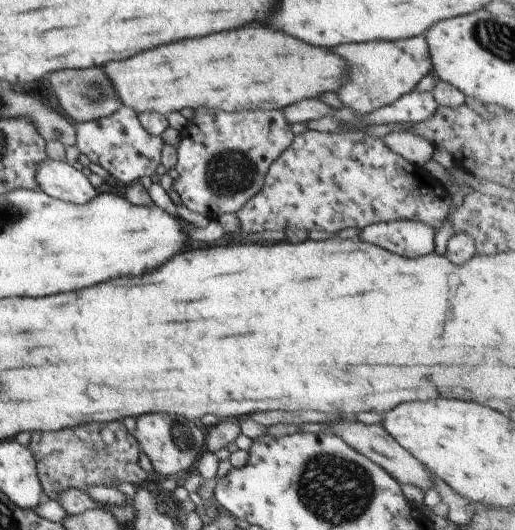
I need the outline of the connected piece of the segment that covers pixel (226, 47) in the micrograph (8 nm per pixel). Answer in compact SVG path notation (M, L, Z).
M248 26L236 28L232 32L218 32L192 40L178 40L176 44L166 44L160 48L150 48L148 52L140 52L120 62L108 62L104 66L104 74L112 82L116 100L137 113L156 111L165 115L186 107L206 107L231 113L243 110L277 111L298 100L316 99L324 92L336 93L338 84L344 82L346 64L330 50L312 48L270 28L264 30L262 26Z

